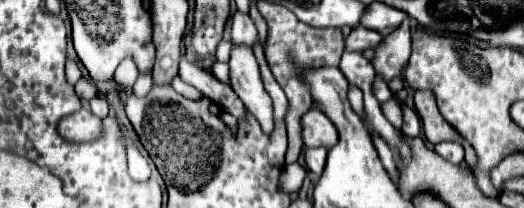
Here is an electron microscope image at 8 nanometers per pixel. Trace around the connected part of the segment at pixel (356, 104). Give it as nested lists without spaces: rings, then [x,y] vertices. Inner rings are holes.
[[[349,85],[347,96],[352,109],[362,118],[364,115],[364,111],[363,95],[361,90],[354,85]]]

